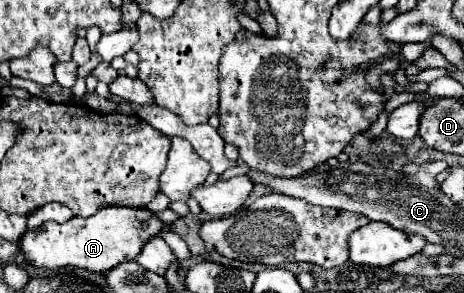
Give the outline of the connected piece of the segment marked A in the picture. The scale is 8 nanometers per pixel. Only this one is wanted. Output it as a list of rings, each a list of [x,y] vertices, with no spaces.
[[[104,208],[90,218],[74,216],[72,220],[58,224],[48,222],[40,230],[30,230],[20,240],[20,250],[28,264],[34,268],[60,270],[66,266],[82,268],[88,272],[106,272],[122,262],[130,262],[140,252],[140,246],[148,238],[158,236],[160,230],[168,230],[150,210],[146,208]]]

